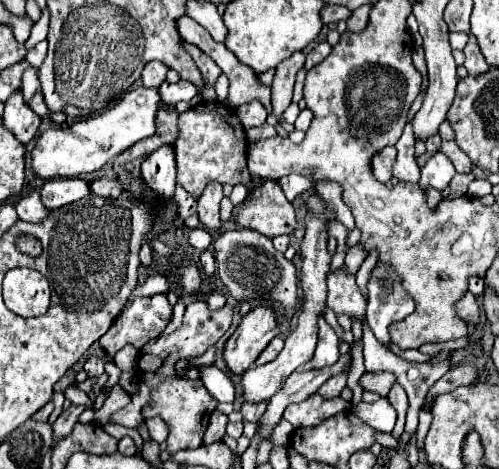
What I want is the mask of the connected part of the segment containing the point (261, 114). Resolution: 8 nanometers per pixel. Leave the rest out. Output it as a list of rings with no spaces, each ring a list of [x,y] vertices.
[[[250,102],[246,106],[240,106],[236,110],[236,116],[240,118],[244,130],[248,130],[252,126],[264,126],[266,118],[268,118],[268,112],[260,102]]]

